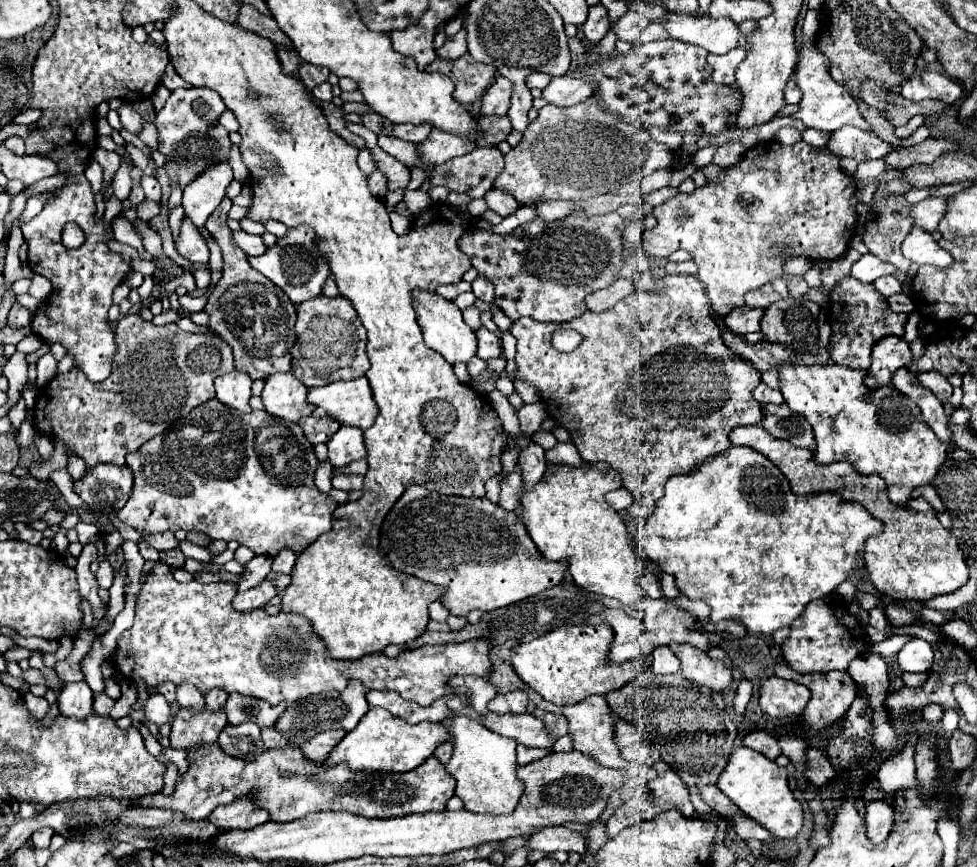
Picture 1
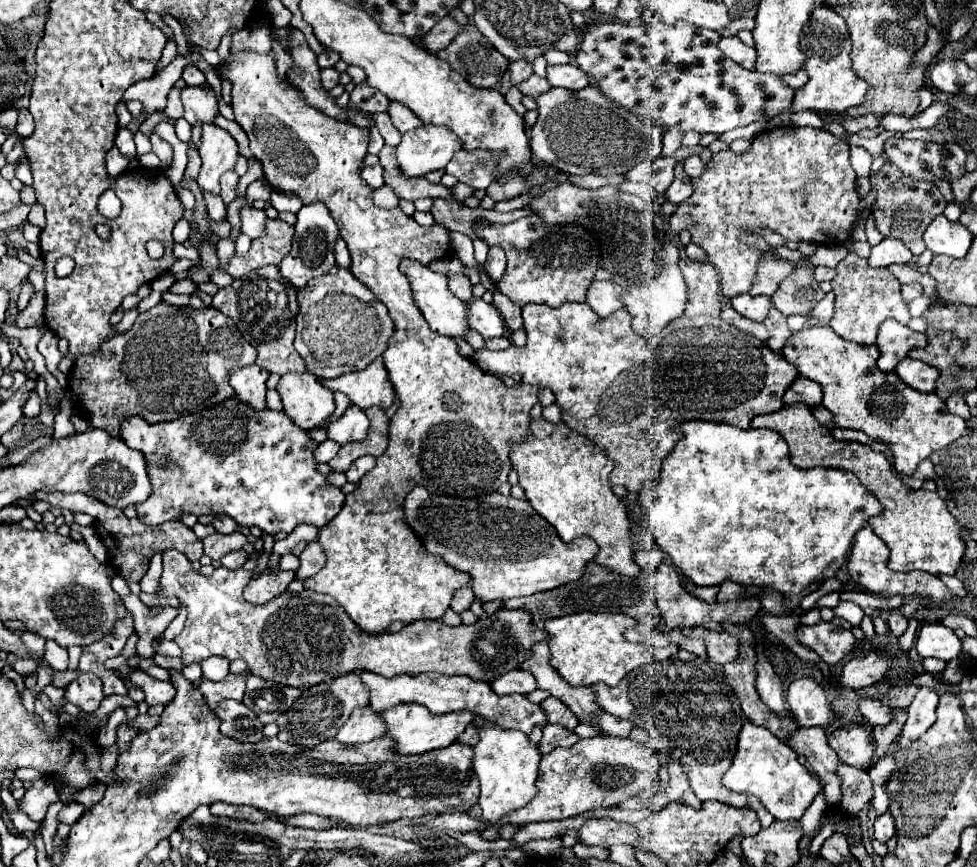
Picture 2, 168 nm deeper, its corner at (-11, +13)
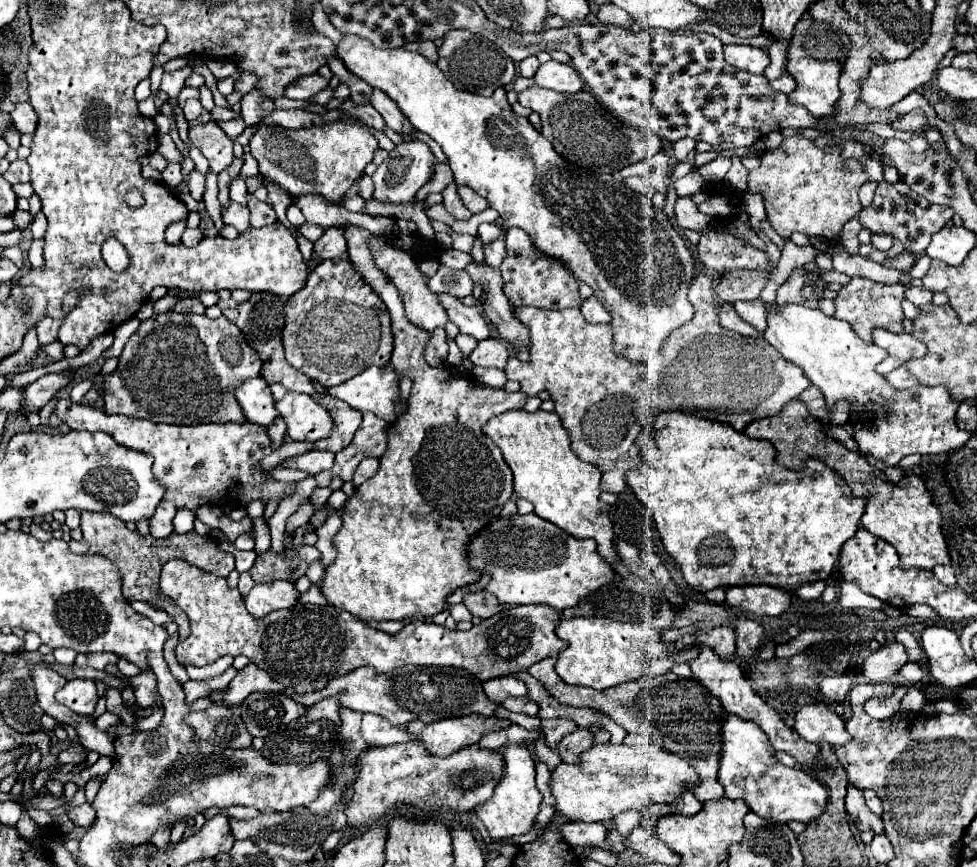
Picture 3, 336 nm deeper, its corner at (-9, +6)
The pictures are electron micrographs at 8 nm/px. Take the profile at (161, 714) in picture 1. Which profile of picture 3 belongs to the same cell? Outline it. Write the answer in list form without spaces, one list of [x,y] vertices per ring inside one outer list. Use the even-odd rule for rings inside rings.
[[[141,672],[139,676],[131,678],[131,686],[135,692],[135,700],[141,708],[155,706],[157,700],[157,680],[153,672]]]

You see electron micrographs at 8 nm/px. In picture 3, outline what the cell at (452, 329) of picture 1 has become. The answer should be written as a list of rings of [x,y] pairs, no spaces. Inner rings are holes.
[[[379,238],[369,240],[369,248],[371,248],[373,256],[375,256],[377,268],[381,268],[381,270],[393,280],[393,284],[399,288],[407,318],[409,318],[413,324],[417,324],[419,328],[427,330],[427,332],[433,332],[435,328],[445,328],[445,324],[449,322],[447,312],[445,312],[445,308],[443,308],[439,296],[429,290],[427,278],[425,278],[425,274],[419,270],[419,266],[417,266],[417,262],[413,260],[413,256],[407,254],[407,252],[401,252],[401,250],[395,250],[395,248],[387,246],[387,244],[385,244],[383,240],[379,240]]]

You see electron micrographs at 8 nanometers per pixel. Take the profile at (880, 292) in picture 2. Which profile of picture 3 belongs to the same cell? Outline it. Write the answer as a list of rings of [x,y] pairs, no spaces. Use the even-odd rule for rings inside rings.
[[[853,276],[847,284],[841,286],[841,290],[835,296],[835,318],[849,322],[849,326],[865,344],[873,344],[871,332],[875,328],[887,328],[889,332],[895,334],[903,332],[903,310],[901,310],[903,298],[905,298],[903,284],[881,284]]]

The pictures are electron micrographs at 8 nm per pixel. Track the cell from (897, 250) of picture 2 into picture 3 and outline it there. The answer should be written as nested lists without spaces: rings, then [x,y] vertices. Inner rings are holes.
[[[901,252],[901,254],[897,254],[897,256],[891,256],[891,258],[885,258],[885,262],[883,262],[883,266],[885,268],[897,268],[897,270],[901,270],[901,272],[905,272],[905,270],[909,270],[913,264],[915,264],[915,256],[911,254],[911,252]]]

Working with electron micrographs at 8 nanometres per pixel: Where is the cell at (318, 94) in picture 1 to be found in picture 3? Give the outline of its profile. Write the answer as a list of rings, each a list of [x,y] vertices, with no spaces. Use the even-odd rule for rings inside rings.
[[[319,74],[301,76],[293,84],[289,84],[289,88],[285,88],[285,96],[293,98],[293,100],[309,100],[327,86],[329,86],[329,80]]]

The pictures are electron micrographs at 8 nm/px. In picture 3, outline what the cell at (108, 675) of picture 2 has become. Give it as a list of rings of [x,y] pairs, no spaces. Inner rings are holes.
[[[105,652],[105,654],[93,654],[93,656],[81,656],[77,654],[75,658],[75,666],[79,668],[95,668],[95,670],[103,670],[107,664],[117,664],[119,656]]]

